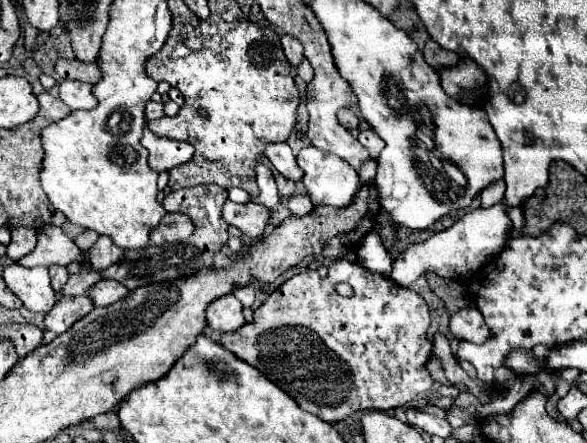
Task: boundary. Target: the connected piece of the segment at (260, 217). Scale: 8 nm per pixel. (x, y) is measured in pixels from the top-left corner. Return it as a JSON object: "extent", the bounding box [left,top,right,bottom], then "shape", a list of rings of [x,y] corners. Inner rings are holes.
{"extent":[223,199,269,239],"shape":[[[227,199],[223,205],[223,219],[229,225],[237,227],[247,239],[259,239],[269,223],[269,209],[255,201],[239,205]]]}

